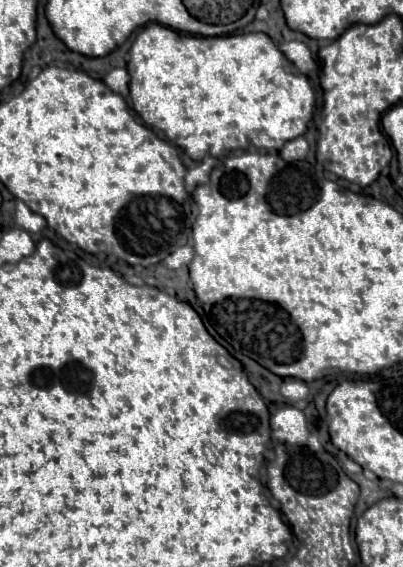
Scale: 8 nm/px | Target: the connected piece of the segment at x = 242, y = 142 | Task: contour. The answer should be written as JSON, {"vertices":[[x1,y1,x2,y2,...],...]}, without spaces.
{"vertices":[[147,24,129,50,127,70,131,74,129,90,135,112,145,124,163,130,193,160,223,156,233,150,281,150,285,142,301,136,313,118,315,90,309,78,299,74,295,64,263,32,205,38,181,34,163,24]]}

